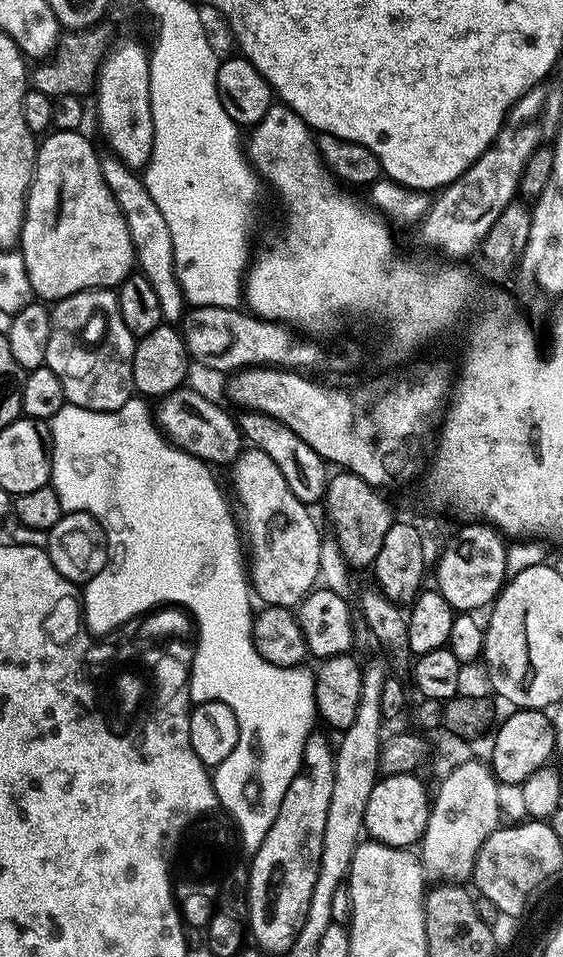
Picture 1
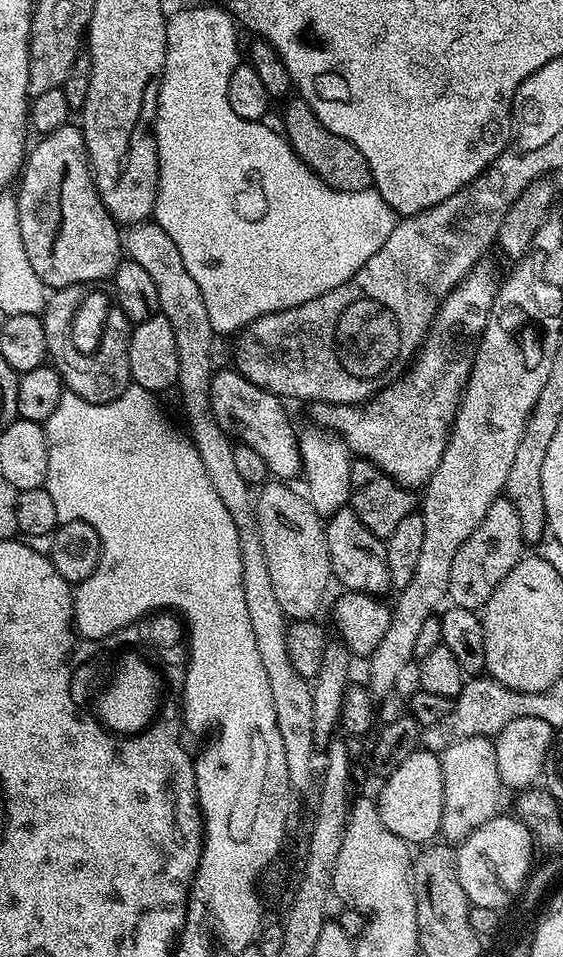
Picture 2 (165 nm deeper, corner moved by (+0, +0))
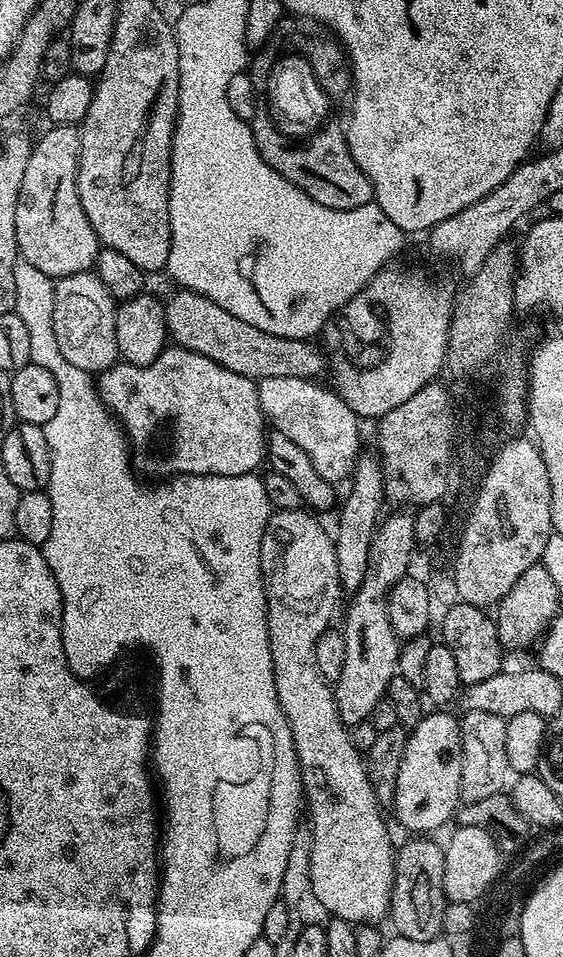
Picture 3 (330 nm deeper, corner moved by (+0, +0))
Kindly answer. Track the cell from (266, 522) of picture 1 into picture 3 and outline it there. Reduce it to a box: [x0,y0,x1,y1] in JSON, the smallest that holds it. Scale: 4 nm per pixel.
[260,508,396,925]

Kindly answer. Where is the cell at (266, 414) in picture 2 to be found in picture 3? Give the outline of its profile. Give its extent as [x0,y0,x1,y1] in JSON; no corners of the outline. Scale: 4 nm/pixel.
[98,346,266,478]

